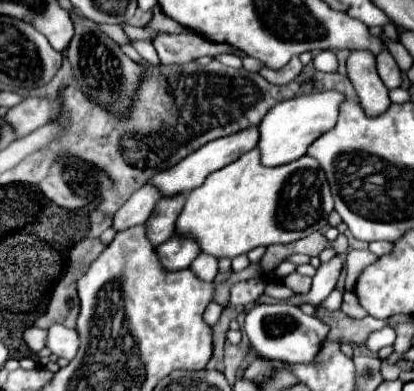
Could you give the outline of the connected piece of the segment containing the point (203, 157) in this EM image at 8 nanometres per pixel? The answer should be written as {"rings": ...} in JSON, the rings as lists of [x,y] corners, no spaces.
{"rings":[[[249,126],[247,130],[239,130],[239,134],[217,138],[215,142],[207,142],[207,146],[203,146],[203,148],[195,150],[193,154],[189,154],[187,158],[183,158],[183,162],[177,162],[173,168],[163,170],[161,174],[155,174],[151,184],[155,184],[161,190],[163,196],[173,196],[173,194],[179,194],[179,192],[191,192],[193,188],[201,186],[211,172],[235,162],[241,154],[255,148],[257,142],[259,142],[259,128],[257,126]]]}

